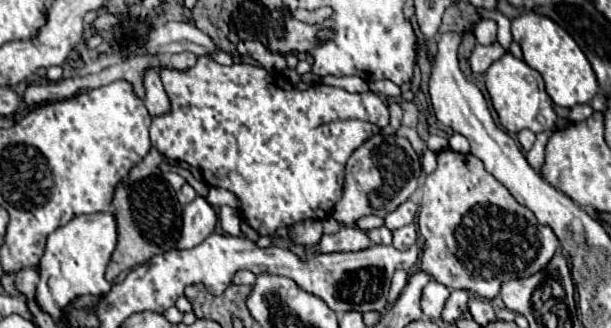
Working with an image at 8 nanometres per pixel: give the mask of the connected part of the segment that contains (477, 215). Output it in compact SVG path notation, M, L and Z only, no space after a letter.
M450 148L438 154L438 168L426 176L424 198L418 214L418 232L424 240L424 252L420 254L422 270L448 288L464 288L488 300L500 294L500 286L504 282L528 278L540 272L560 250L560 242L554 232L548 226L538 224L536 216L528 208L520 206L512 194L484 170L482 160L472 154L458 154Z

